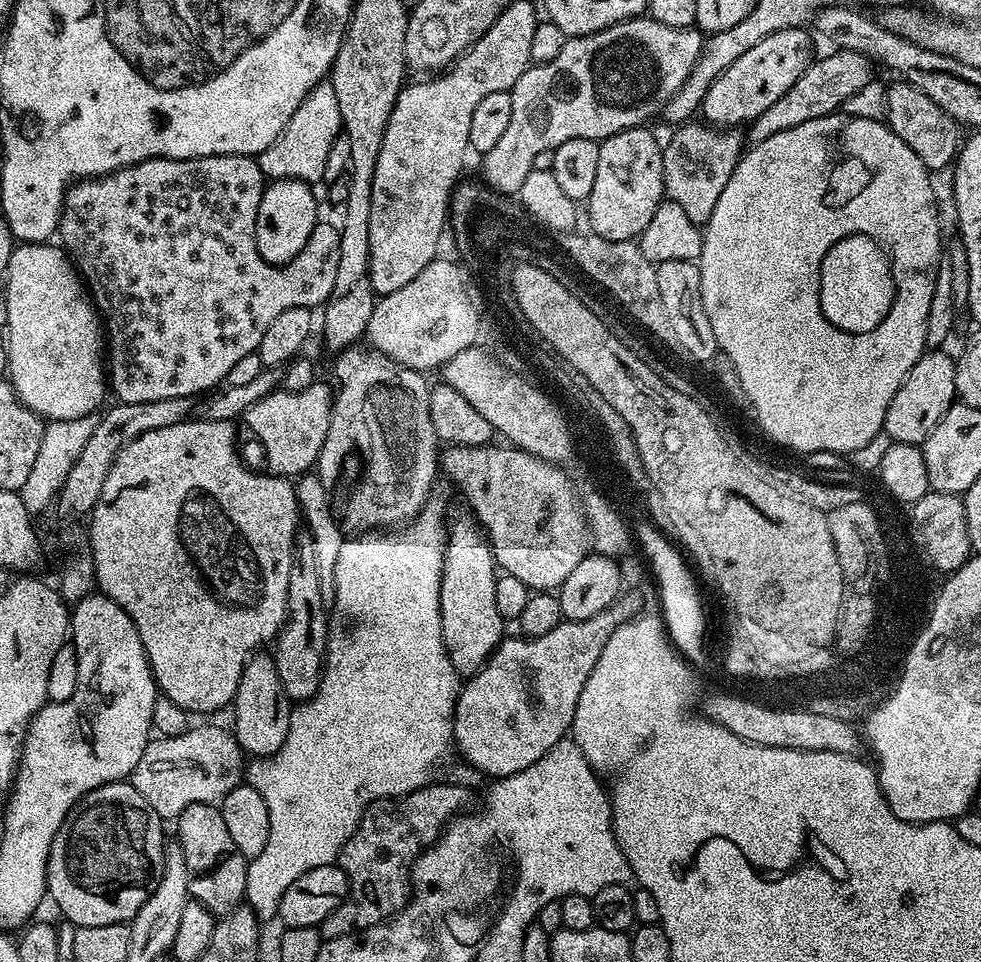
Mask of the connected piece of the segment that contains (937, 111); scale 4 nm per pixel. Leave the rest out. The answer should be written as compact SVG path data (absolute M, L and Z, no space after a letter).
M907 82L898 83L887 85L884 116L888 127L894 134L898 134L898 138L902 138L902 142L906 142L906 146L910 146L910 150L914 150L914 154L918 154L918 158L922 158L927 168L947 169L962 147L961 125L922 90Z

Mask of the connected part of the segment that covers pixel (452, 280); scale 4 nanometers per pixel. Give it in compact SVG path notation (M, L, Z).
M437 258L429 262L426 270L414 278L414 282L406 282L402 290L394 290L394 294L379 297L374 306L374 314L370 314L370 322L366 333L371 347L383 356L389 356L396 364L404 368L412 368L415 372L431 373L431 368L443 369L462 350L473 347L477 343L481 331L481 312L468 292L462 273L452 267L452 260Z

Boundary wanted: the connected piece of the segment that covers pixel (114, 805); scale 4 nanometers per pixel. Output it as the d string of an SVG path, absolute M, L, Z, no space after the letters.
M130 782L103 784L87 792L62 822L48 855L47 895L60 907L60 916L76 928L131 922L163 876L164 828L165 821Z

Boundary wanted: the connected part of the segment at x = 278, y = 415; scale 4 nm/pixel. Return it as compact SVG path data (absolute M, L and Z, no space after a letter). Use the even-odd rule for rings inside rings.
M317 382L306 390L285 392L277 390L266 398L254 402L242 417L242 424L265 448L267 467L277 476L299 478L315 465L320 457L322 442L330 430L334 388L331 383Z

